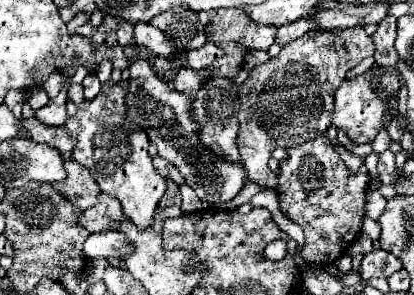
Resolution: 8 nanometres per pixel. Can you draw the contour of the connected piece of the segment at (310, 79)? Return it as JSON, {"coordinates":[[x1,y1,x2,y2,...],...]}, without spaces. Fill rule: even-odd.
{"coordinates":[[363,26,339,29,337,35,331,31,309,30,301,38,285,44,279,56,249,72,249,78,239,88,241,106,237,114,237,146,249,182,277,192,277,176,267,166,271,152,279,146,301,146,325,134,331,126,335,90,347,70,357,66,363,58,373,56,373,50,373,40]]}

